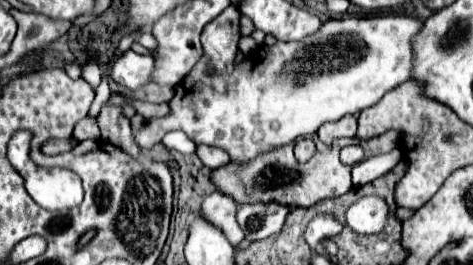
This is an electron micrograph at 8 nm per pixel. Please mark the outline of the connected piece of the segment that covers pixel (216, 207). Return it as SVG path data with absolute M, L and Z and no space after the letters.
M216 191L208 195L202 203L202 217L210 225L220 229L228 237L234 249L238 249L238 243L244 239L244 233L242 229L238 229L238 223L236 223L236 211L238 211L238 203L230 201L230 197Z

